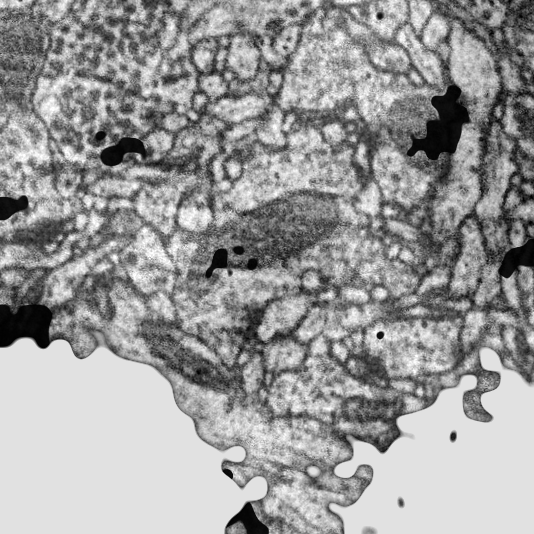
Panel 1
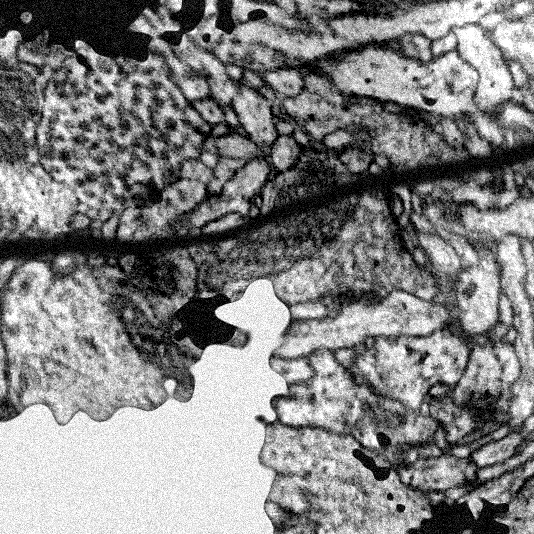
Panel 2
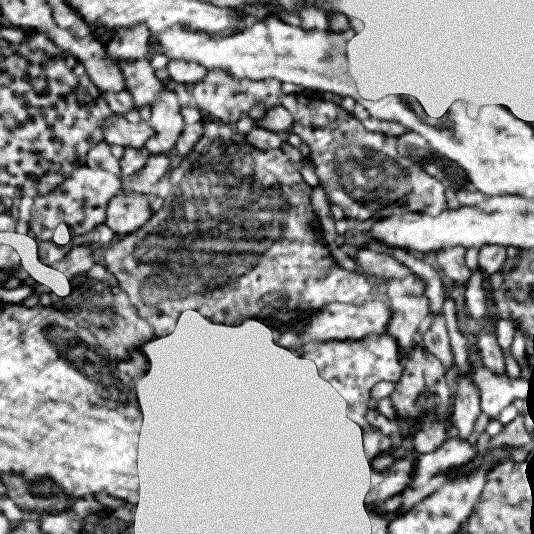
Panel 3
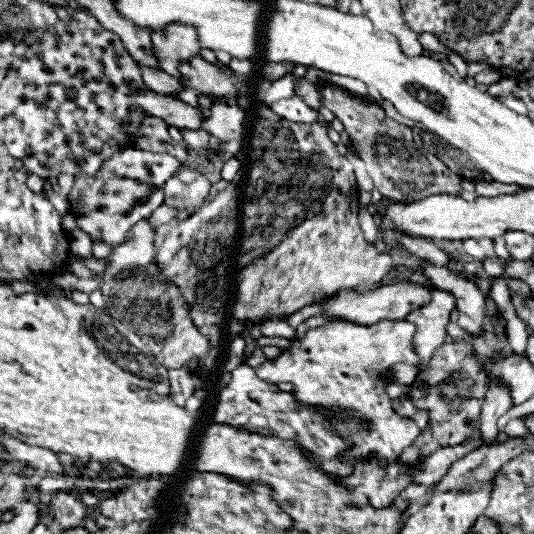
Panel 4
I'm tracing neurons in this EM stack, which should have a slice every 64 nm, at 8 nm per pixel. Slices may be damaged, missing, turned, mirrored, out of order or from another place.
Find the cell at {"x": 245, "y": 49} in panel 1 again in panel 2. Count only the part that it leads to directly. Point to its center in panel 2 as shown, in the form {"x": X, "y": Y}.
{"x": 254, "y": 113}

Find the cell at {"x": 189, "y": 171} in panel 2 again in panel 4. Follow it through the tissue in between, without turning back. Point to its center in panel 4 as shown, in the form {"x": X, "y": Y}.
{"x": 153, "y": 138}

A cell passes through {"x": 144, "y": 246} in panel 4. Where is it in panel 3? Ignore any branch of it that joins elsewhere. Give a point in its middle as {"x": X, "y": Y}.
{"x": 80, "y": 261}

